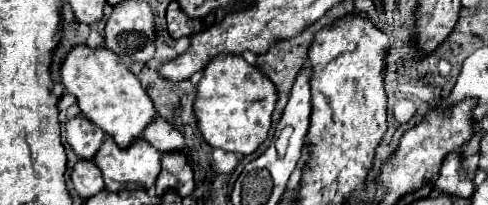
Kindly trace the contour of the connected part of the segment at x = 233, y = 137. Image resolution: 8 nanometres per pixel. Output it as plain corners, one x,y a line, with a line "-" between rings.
214,57
204,67
196,91
194,113
198,119
198,129
212,149
250,155
268,137
272,123
270,117
278,97
274,93
274,85
270,85
270,79
262,77
254,65
244,61
244,57

